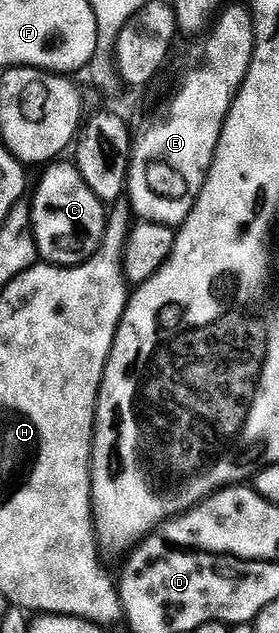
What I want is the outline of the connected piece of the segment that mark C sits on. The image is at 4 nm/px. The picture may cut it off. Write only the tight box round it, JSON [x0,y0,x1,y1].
[31,161,107,267]

